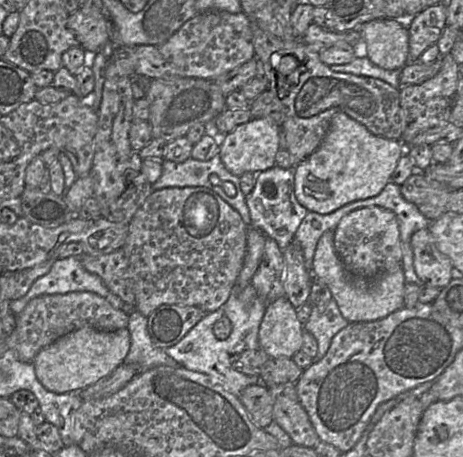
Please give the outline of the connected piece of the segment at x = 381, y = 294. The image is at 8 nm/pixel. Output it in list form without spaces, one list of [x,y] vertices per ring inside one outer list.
[[[328,230],[320,237],[312,262],[312,274],[313,278],[318,278],[328,286],[342,316],[349,323],[380,320],[404,307],[406,282],[403,268],[389,270],[375,279],[349,273],[335,250],[334,230]]]

